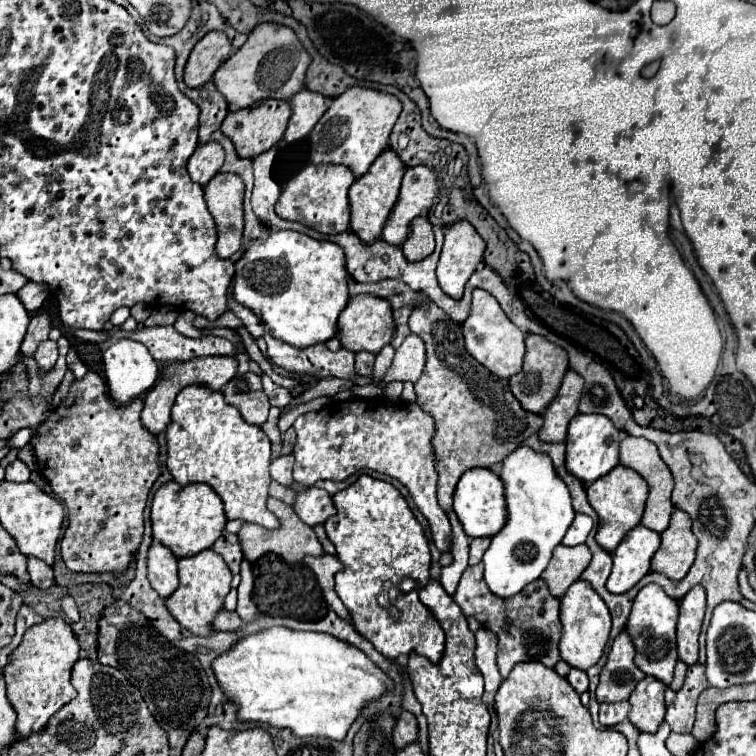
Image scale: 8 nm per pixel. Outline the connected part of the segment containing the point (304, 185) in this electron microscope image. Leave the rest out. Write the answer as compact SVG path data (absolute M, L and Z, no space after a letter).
M306 165L296 177L292 177L276 203L276 215L280 219L298 221L324 235L342 233L350 223L348 189L354 183L354 175L346 165Z

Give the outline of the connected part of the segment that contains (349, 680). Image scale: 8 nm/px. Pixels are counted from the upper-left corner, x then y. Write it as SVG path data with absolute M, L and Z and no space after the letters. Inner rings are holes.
M272 627L238 641L230 651L222 653L212 669L220 681L226 697L236 701L238 717L242 721L270 723L272 727L288 727L296 737L328 737L342 741L360 715L362 707L392 689L392 681L380 671L362 651L326 633L292 631L286 627Z

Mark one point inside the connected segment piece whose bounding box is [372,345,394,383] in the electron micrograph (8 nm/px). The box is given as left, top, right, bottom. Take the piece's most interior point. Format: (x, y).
(384, 358)

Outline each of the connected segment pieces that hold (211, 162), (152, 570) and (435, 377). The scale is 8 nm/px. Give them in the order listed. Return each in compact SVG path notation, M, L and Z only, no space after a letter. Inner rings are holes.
M210 141L204 145L198 145L188 161L188 173L192 181L206 185L222 167L224 163L224 149L220 143Z
M156 541L148 551L148 579L162 599L168 599L178 589L178 557Z
M424 303L416 307L408 321L412 333L416 333L424 345L426 345L426 365L422 371L422 377L414 383L416 391L416 403L434 419L434 455L436 455L436 469L438 469L438 503L444 511L452 507L452 495L456 489L456 483L460 475L472 467L490 467L494 463L500 463L518 447L526 437L538 433L542 427L542 417L528 413L520 407L516 397L512 395L508 381L496 377L486 367L482 367L464 347L462 339L462 327L454 323L438 305Z

